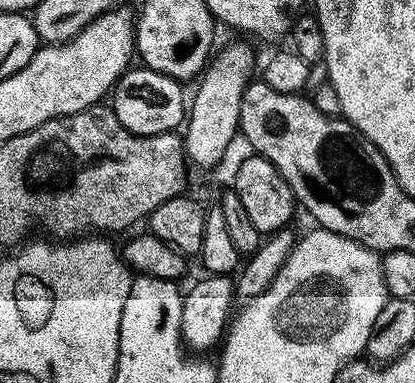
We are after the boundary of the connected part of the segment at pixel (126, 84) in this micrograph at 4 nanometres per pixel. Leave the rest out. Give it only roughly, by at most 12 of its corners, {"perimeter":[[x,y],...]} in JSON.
{"perimeter":[[146,66],[124,72],[109,104],[134,136],[184,123],[184,85]]}

